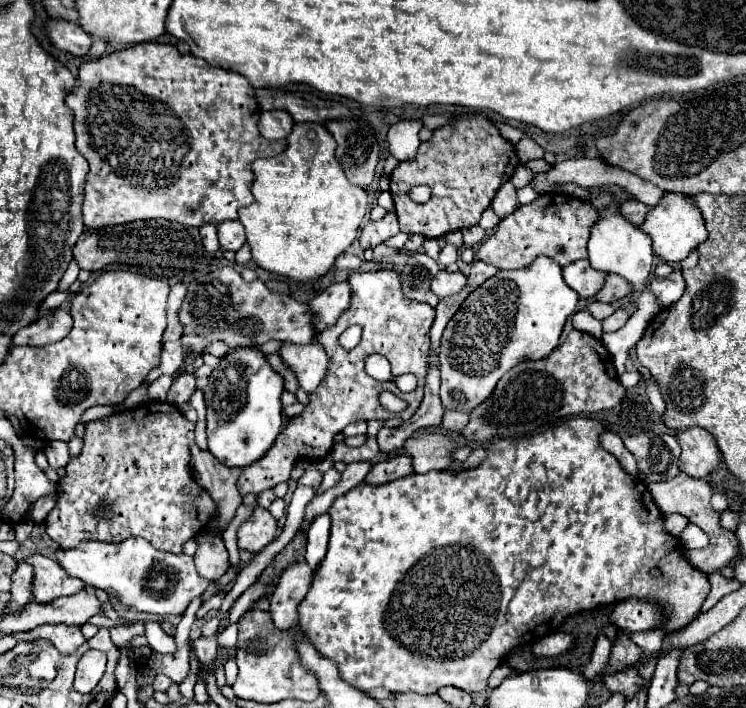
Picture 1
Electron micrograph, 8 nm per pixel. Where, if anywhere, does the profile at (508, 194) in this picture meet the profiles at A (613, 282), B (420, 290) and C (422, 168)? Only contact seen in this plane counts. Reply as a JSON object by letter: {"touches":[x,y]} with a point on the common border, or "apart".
{"A":"apart","B":"apart","C":{"touches":[497,190]}}

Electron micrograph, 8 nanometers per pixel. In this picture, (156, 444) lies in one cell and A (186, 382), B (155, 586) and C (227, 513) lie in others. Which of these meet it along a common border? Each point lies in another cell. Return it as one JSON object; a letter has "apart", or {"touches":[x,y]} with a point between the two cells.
{"A":{"touches":[171,404]},"B":{"touches":[123,540]},"C":{"touches":[200,485]}}

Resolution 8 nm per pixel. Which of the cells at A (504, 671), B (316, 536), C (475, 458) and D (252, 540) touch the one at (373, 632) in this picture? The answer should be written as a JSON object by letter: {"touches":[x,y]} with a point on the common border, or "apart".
{"A":{"touches":[490,675]},"B":{"touches":[327,542]},"C":{"touches":[482,461]},"D":"apart"}

